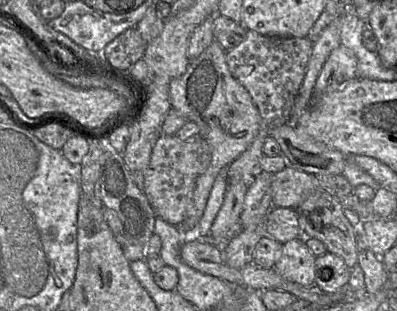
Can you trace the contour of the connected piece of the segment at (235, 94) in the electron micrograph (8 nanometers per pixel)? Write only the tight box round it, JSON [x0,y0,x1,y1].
[169,40,262,235]

